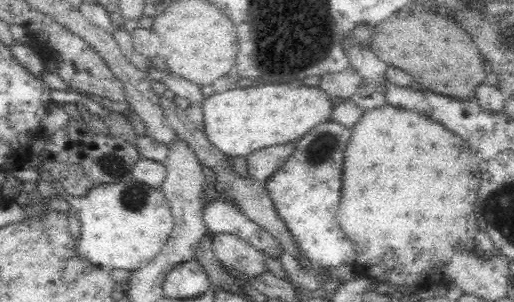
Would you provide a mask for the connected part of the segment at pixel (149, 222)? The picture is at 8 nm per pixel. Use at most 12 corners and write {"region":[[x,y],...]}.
{"region":[[139,181],[65,196],[76,251],[134,271],[173,232],[163,191]]}

